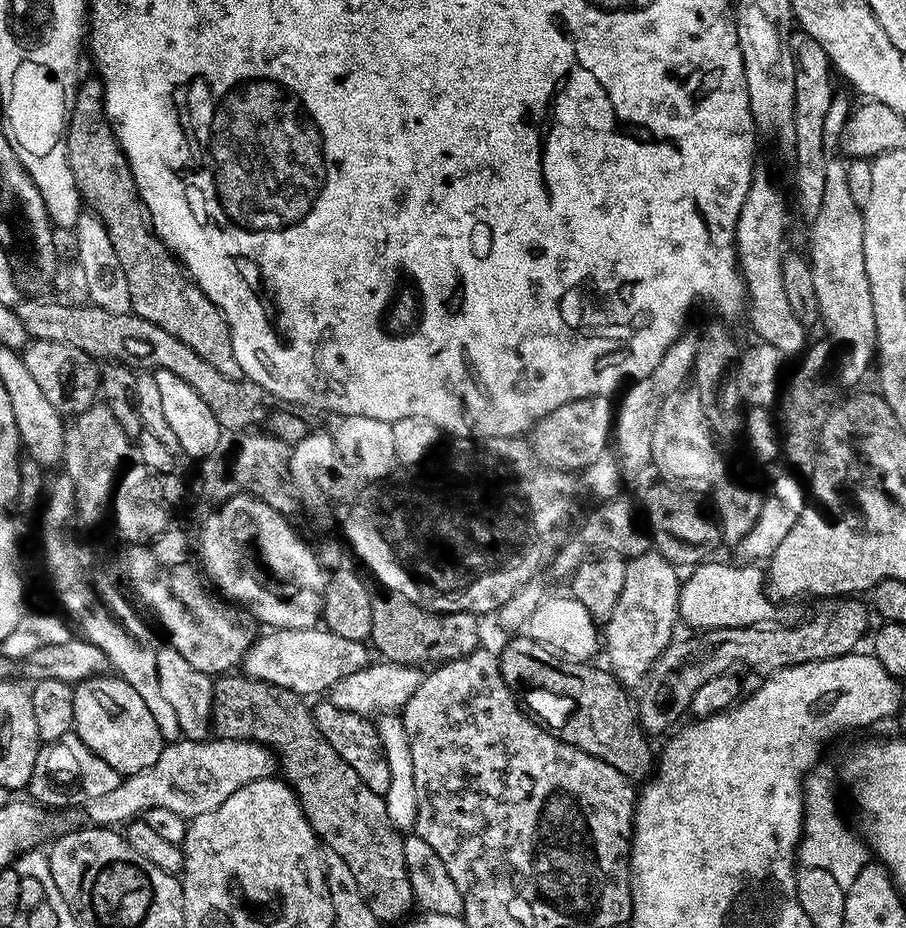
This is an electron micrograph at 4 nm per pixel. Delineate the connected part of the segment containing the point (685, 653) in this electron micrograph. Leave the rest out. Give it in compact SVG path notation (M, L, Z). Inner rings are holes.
M837 599L835 602L829 603L832 604L829 608L814 613L809 620L804 620L801 624L777 623L775 626L755 624L745 628L709 628L701 631L699 635L688 634L692 636L686 637L685 640L673 639L672 643L666 646L666 650L662 650L662 654L652 664L652 671L647 675L646 683L639 689L638 723L640 727L652 738L662 735L667 728L673 727L672 729L675 729L681 723L680 715L689 711L689 704L698 688L710 679L729 675L733 670L736 670L732 668L738 667L739 664L744 668L749 668L752 672L757 672L760 678L767 678L782 671L783 668L789 668L795 664L833 660L839 656L844 656L847 652L857 651L861 647L860 639L868 632L870 612L865 605L864 609L856 600L859 599Z

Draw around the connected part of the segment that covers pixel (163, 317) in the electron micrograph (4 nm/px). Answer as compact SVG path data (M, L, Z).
M99 78L79 81L70 100L68 113L68 161L81 201L90 203L91 211L105 224L111 245L118 254L119 265L126 274L130 290L131 311L154 322L167 333L190 346L199 358L214 366L226 379L245 379L238 358L234 358L234 342L220 313L220 307L204 291L192 283L183 264L156 237L152 221L144 211L144 203L136 189L128 159L116 140L112 124L104 113L104 87Z

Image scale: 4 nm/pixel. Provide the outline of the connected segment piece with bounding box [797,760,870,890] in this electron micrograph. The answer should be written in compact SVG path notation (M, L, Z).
M822 760L818 764L815 765L811 769L811 771L808 772L808 775L804 778L804 830L803 834L800 838L800 844L797 848L797 859L799 860L799 863L805 867L805 868L814 868L814 869L820 869L820 870L826 870L828 874L832 874L834 879L838 882L840 887L847 890L854 884L854 880L858 878L858 874L861 873L861 870L865 867L865 865L868 863L870 858L870 850L867 846L867 843L860 837L860 839L856 836L855 832L851 830L851 828L844 822L839 810L838 810L838 800L836 798L836 784L837 784L837 776L838 772L837 769L832 765L832 767L827 763L826 760Z

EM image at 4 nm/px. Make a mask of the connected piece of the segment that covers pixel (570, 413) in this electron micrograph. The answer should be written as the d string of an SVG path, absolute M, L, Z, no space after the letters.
M587 396L574 402L566 402L566 406L558 406L558 410L548 412L546 418L539 420L530 430L530 436L532 436L532 440L530 439L532 452L543 464L563 472L579 473L579 468L580 471L586 470L591 464L597 464L609 451L610 441L614 436L613 401L606 396Z

